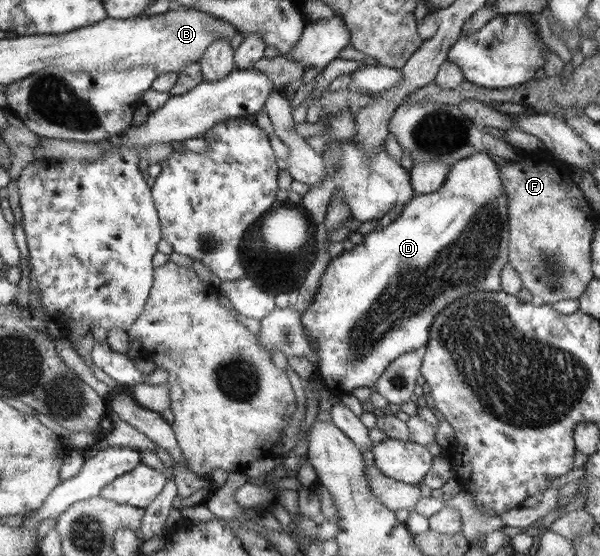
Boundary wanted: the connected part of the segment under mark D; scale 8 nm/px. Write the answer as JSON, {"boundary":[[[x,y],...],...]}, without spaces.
{"boundary":[[[479,151],[467,158],[454,162],[447,171],[445,183],[440,190],[430,194],[415,195],[406,207],[399,211],[399,215],[391,224],[364,234],[363,242],[354,245],[349,250],[344,250],[338,257],[332,258],[319,279],[318,293],[315,294],[313,302],[303,311],[300,319],[306,328],[305,333],[311,339],[315,339],[314,353],[318,361],[315,364],[315,374],[320,377],[322,386],[334,394],[348,394],[354,388],[373,386],[377,379],[383,374],[385,367],[400,354],[412,350],[423,350],[429,334],[431,334],[431,323],[435,317],[446,307],[446,304],[456,301],[459,297],[470,292],[488,290],[498,291],[501,289],[500,272],[508,263],[508,204],[501,184],[499,165],[489,156],[487,151]]]}

